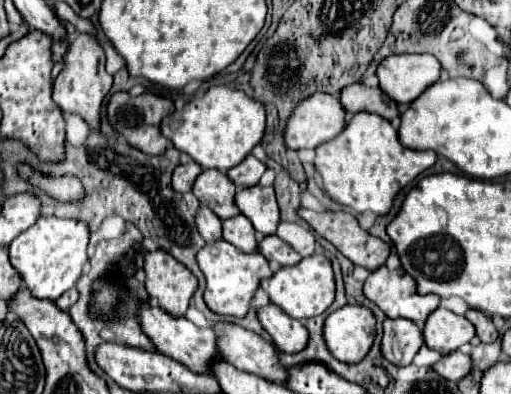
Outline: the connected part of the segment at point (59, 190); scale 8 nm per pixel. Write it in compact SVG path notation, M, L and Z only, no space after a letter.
M18 163L18 175L60 203L76 203L76 201L80 203L86 195L82 181L74 175L52 177L36 171L28 163Z

